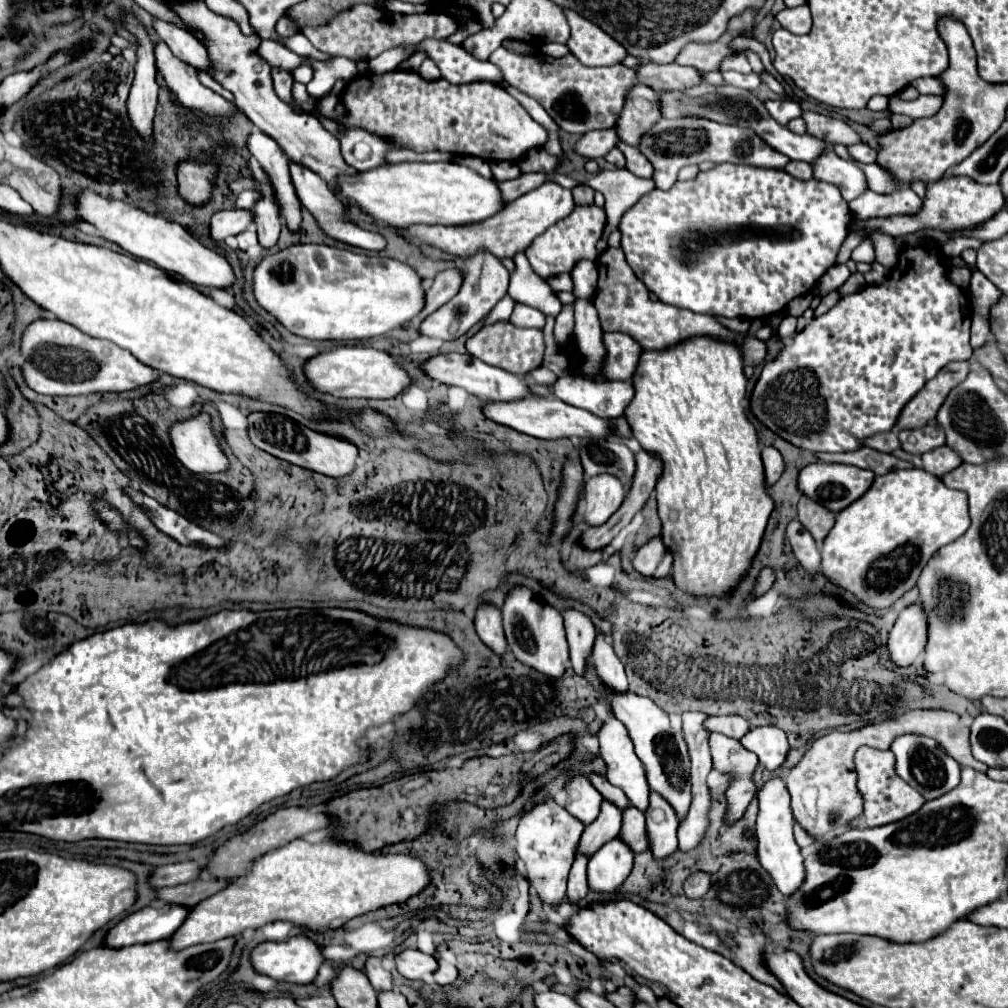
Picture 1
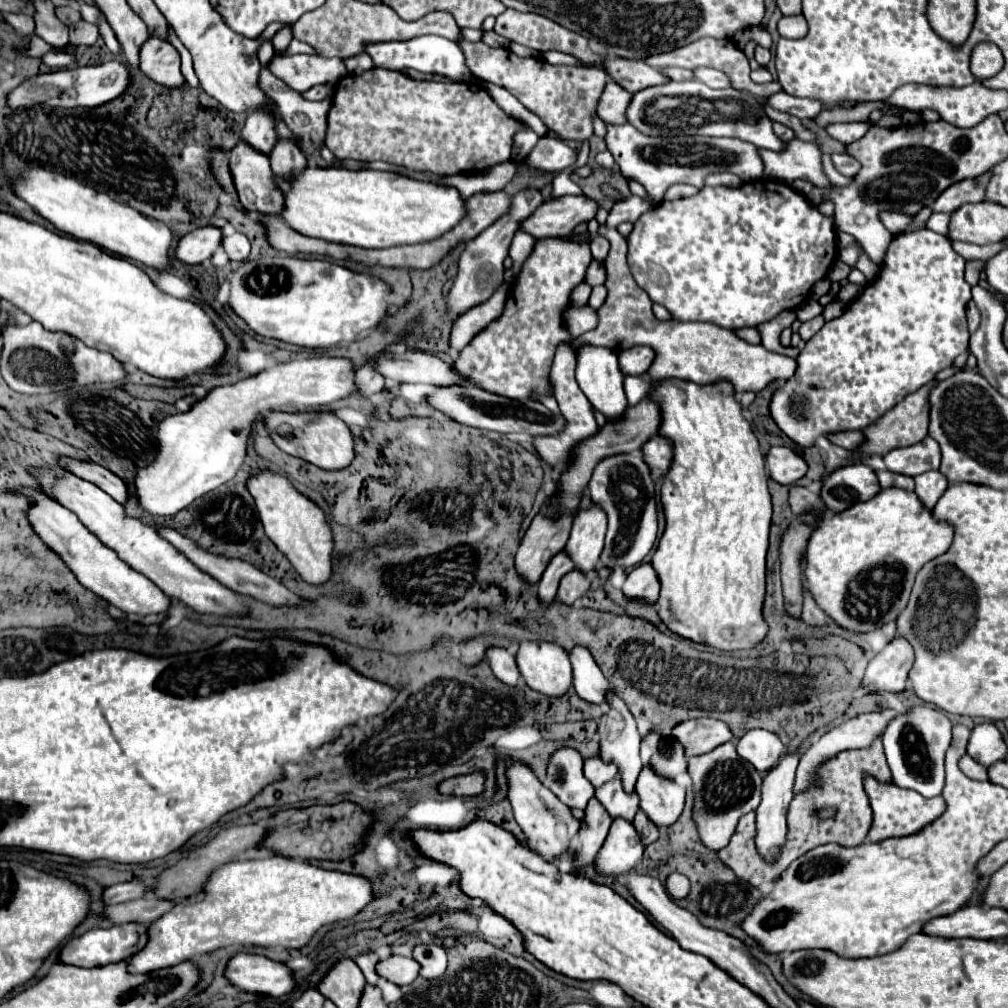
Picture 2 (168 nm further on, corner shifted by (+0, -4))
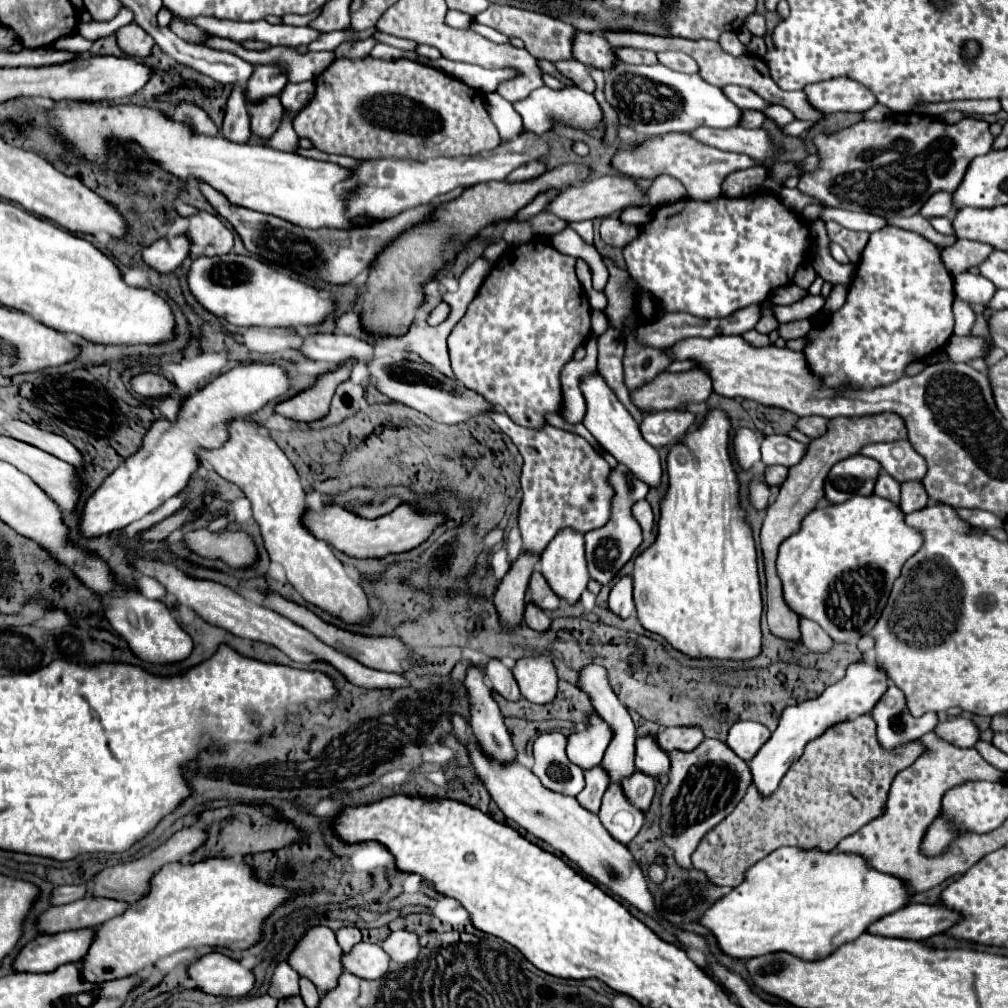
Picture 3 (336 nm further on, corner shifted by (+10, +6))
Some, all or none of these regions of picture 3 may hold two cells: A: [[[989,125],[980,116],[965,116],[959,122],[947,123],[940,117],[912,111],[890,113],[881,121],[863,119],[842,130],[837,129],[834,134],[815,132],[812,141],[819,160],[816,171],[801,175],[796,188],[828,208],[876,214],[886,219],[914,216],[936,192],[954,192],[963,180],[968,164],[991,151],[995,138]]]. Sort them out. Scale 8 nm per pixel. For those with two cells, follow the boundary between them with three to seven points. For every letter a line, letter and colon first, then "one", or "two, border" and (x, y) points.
A: one

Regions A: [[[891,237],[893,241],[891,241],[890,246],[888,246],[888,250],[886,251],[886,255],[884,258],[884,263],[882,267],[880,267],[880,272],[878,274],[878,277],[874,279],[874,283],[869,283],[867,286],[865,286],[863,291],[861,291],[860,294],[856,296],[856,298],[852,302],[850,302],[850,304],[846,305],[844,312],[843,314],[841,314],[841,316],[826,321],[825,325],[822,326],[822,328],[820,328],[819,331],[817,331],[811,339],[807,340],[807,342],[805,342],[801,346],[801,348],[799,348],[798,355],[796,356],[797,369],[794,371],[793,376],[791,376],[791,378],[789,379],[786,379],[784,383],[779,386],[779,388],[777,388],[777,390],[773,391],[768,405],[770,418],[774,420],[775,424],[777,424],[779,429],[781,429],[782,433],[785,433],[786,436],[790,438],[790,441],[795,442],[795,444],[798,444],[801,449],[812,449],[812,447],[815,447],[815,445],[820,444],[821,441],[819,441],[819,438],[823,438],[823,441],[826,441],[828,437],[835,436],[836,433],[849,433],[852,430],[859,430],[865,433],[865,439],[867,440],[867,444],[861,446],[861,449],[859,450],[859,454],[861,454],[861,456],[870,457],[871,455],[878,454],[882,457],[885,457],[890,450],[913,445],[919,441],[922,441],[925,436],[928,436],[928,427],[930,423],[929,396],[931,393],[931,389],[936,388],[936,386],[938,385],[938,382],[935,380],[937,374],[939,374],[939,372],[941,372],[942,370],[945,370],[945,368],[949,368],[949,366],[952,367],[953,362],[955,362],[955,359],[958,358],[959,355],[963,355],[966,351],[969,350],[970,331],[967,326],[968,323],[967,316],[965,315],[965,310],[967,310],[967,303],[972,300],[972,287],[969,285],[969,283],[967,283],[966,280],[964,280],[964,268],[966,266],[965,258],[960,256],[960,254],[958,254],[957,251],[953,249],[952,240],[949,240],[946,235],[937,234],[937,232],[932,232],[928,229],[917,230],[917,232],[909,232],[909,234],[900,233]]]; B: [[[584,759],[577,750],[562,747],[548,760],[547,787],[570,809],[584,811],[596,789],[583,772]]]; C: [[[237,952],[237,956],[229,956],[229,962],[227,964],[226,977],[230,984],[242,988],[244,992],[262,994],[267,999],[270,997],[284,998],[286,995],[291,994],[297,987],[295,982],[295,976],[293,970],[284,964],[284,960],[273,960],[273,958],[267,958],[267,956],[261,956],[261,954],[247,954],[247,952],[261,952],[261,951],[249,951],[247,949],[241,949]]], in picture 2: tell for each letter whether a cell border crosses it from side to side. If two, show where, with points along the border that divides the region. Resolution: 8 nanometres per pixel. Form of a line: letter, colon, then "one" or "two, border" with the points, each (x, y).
A: two, border (935, 380), (923, 385), (915, 392), (909, 393), (874, 424), (861, 430)
B: one
C: one

